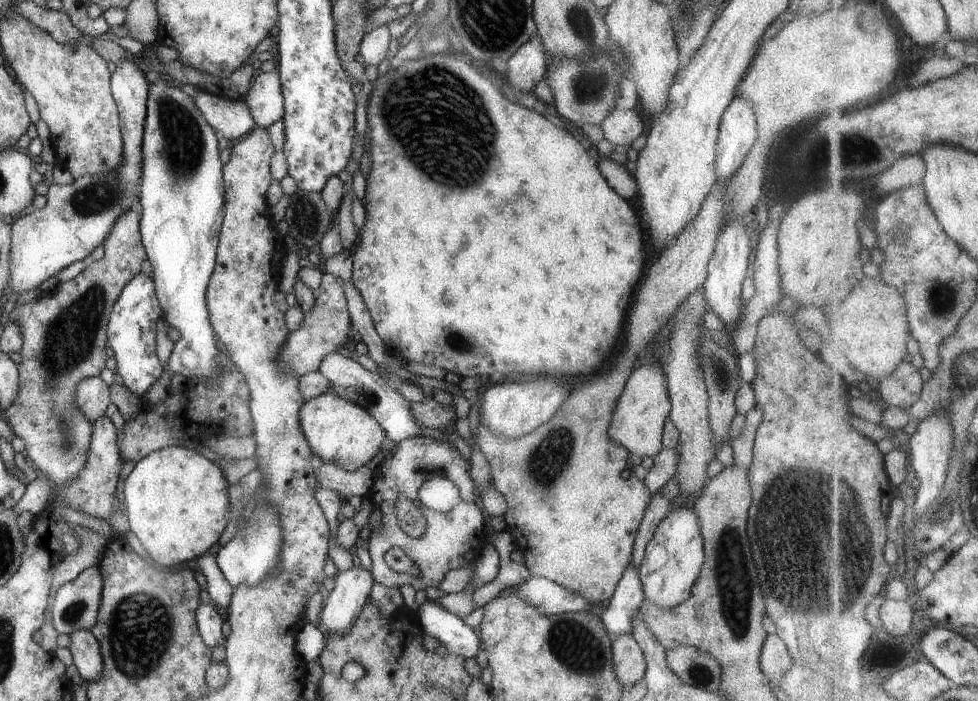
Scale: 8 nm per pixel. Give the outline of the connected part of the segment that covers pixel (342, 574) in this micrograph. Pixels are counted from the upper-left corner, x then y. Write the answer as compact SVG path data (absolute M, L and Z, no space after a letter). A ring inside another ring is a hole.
M361 565L336 569L333 576L334 585L325 600L319 621L323 622L321 630L325 634L342 635L348 633L361 607L367 602L373 578Z

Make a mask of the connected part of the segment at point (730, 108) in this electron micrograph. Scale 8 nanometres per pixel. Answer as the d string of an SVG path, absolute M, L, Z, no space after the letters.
M734 95L721 113L715 143L716 180L725 184L743 162L749 147L755 142L756 122L751 104Z

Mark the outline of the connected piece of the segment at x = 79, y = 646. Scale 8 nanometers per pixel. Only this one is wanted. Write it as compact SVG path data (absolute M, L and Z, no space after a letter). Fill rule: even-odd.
M77 629L69 635L68 649L72 654L72 664L80 677L87 682L96 681L102 673L102 656L99 643L89 630Z

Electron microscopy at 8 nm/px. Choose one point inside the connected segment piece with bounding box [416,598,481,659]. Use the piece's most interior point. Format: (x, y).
(459, 639)

